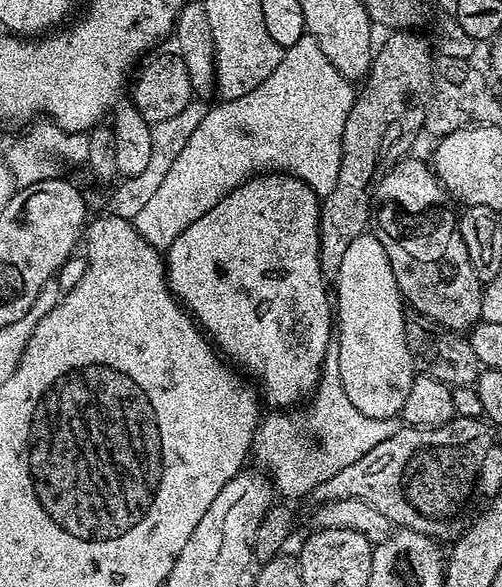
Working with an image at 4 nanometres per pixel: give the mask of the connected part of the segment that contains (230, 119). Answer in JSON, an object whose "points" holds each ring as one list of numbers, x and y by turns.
{"points":[[303,33,296,44,285,47,280,64,260,88,252,88,248,96,219,101,219,106,211,105,206,111,204,120,196,127,196,132,188,139,188,144,180,151,172,166,165,173,160,188,153,193,143,209,132,219,138,235,149,246,169,248,192,224,192,220,200,220,208,208,216,208,228,192,232,192,247,178,263,172,281,172,293,174,312,192,325,196,336,188,336,176,340,176,340,156,342,155,342,137,344,123,348,120,348,112,352,112,356,90,353,90,351,79,345,78,337,68,324,56,320,44,312,35]]}

